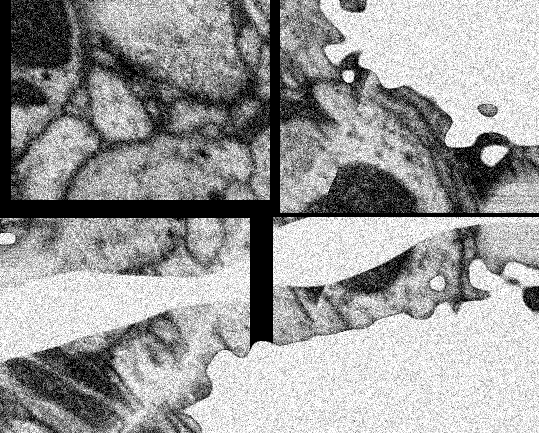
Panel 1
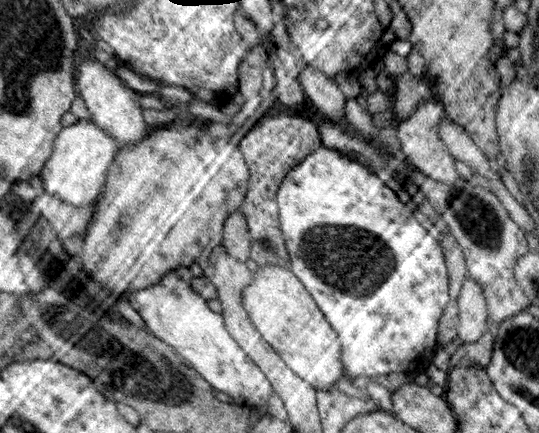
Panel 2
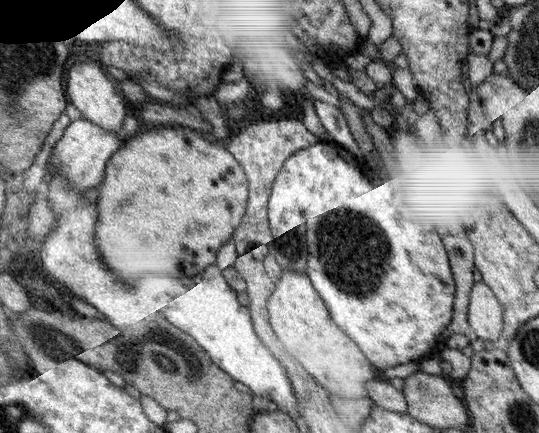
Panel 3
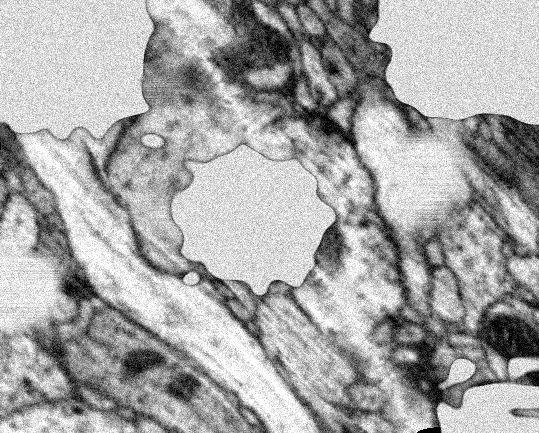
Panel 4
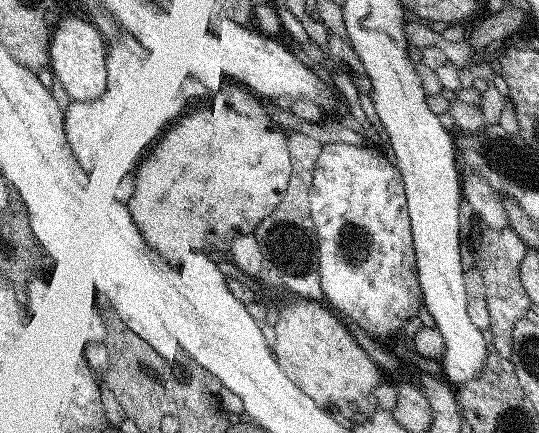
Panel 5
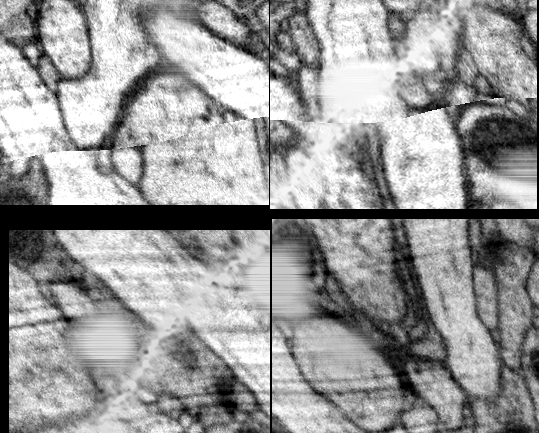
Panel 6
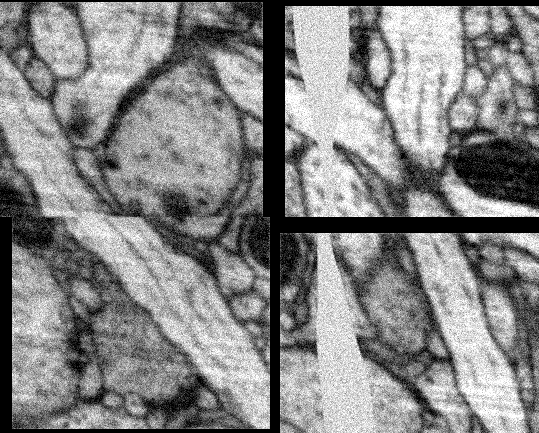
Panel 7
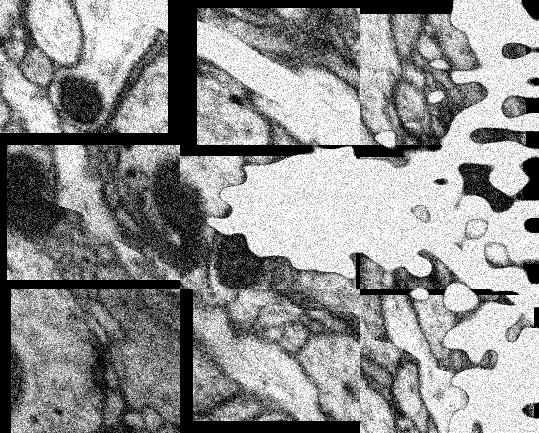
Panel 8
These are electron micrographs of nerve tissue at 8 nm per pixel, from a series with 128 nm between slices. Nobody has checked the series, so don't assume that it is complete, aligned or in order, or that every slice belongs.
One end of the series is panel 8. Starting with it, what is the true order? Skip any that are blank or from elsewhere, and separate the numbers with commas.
8, 7, 6, 5, 4, 3, 2, 1

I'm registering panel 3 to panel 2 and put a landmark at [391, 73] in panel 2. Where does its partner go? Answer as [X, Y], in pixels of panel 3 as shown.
[373, 79]

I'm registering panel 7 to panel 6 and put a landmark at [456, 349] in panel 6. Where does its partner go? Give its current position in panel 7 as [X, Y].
[468, 369]

